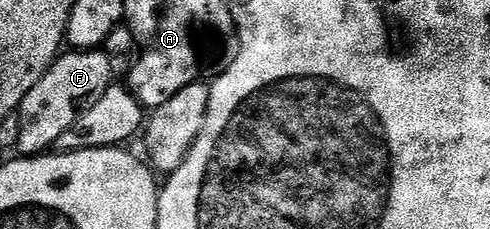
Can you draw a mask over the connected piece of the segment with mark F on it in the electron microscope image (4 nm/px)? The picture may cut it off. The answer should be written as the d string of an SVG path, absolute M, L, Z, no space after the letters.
M103 49L61 53L42 80L38 80L22 100L18 111L22 132L18 132L16 150L24 156L35 156L55 147L58 136L62 136L62 132L66 132L80 113L94 104L94 100L98 100L113 82L110 60Z

